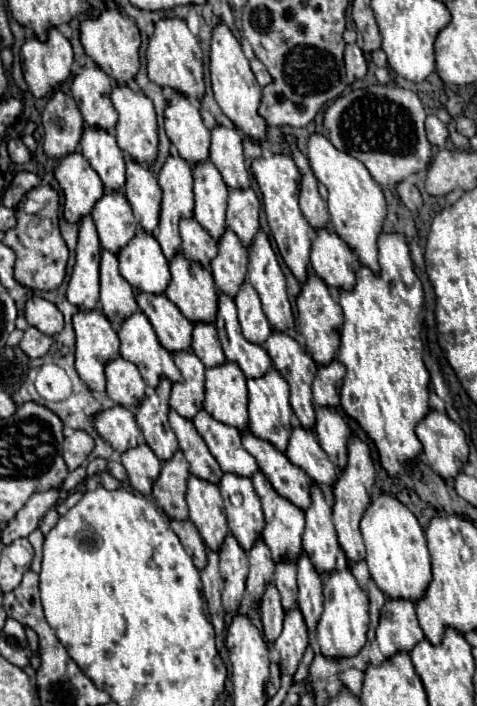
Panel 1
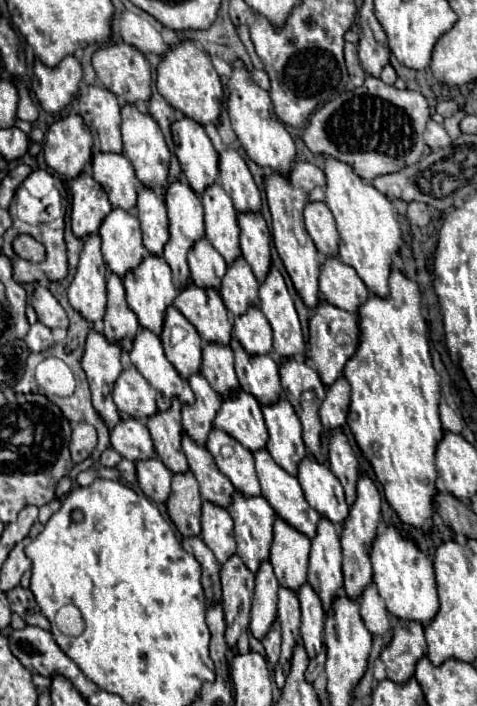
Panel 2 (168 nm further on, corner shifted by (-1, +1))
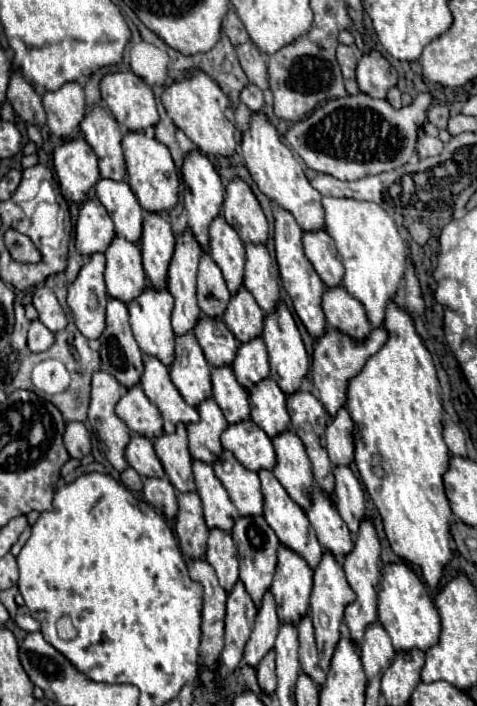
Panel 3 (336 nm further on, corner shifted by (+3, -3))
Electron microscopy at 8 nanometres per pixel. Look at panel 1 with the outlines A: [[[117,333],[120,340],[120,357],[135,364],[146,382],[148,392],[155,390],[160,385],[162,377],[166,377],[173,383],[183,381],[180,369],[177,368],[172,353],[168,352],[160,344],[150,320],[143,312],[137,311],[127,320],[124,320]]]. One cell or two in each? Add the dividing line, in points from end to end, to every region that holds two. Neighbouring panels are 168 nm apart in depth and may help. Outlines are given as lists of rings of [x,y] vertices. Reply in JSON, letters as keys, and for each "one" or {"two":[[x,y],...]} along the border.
{"A":"one"}

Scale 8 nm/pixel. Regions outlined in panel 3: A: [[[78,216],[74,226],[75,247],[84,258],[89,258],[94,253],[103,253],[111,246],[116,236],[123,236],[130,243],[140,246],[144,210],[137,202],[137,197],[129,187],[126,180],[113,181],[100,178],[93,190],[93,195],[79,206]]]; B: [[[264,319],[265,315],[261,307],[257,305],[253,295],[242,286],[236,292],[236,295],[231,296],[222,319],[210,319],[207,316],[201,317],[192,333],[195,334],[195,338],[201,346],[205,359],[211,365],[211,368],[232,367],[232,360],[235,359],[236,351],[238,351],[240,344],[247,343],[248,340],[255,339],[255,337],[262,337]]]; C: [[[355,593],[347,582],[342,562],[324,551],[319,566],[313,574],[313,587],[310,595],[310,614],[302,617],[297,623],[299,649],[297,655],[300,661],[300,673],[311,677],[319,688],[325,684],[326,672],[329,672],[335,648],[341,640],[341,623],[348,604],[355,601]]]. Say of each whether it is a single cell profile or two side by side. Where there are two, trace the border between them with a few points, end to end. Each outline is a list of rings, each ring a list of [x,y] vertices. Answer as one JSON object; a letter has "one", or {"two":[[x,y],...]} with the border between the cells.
{"A":{"two":[[93,194],[106,210],[113,223],[116,235]]},"B":{"two":[[222,319],[230,331],[240,343]]},"C":{"two":[[309,614],[317,648],[318,665],[325,672]]}}

